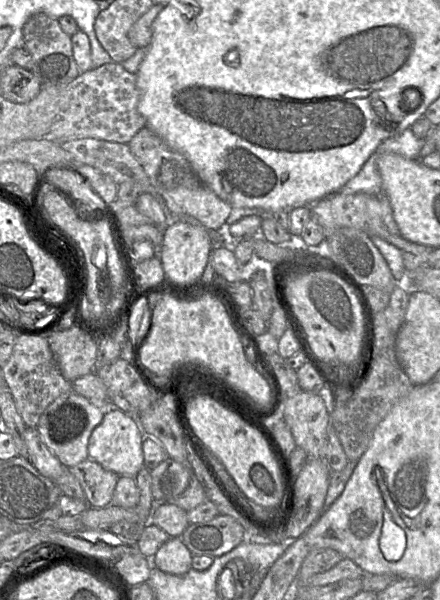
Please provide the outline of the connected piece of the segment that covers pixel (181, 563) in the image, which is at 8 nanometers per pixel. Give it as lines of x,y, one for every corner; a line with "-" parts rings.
170,537
151,560
153,566
165,573
183,575
192,569
192,557
180,537

